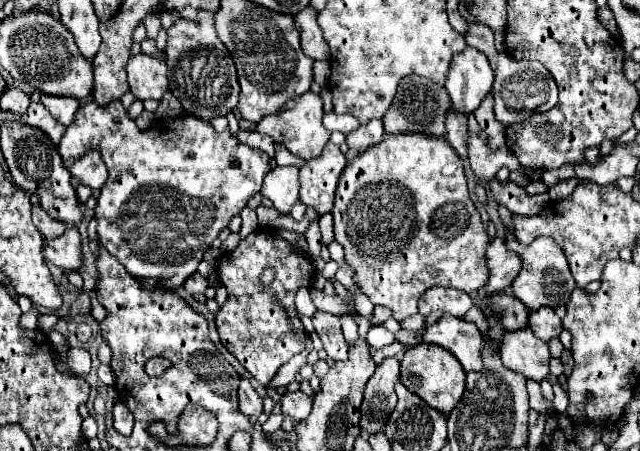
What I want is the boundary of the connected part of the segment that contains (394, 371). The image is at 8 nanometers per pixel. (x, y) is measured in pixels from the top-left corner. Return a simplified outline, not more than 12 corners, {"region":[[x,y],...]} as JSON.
{"region":[[387,357],[365,385],[361,429],[383,431],[397,405],[399,359]]}

